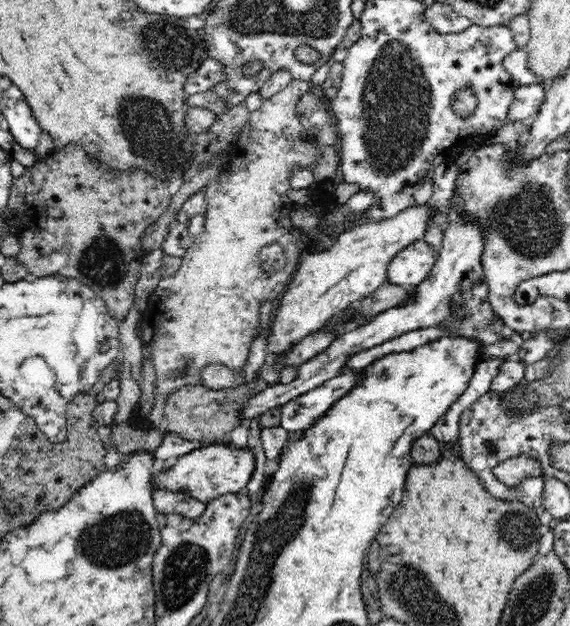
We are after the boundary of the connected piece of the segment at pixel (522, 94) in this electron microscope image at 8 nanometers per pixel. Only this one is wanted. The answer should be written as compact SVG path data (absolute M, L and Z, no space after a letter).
M541 84L517 87L514 92L514 100L508 108L508 120L528 122L540 110L544 104L546 87Z

